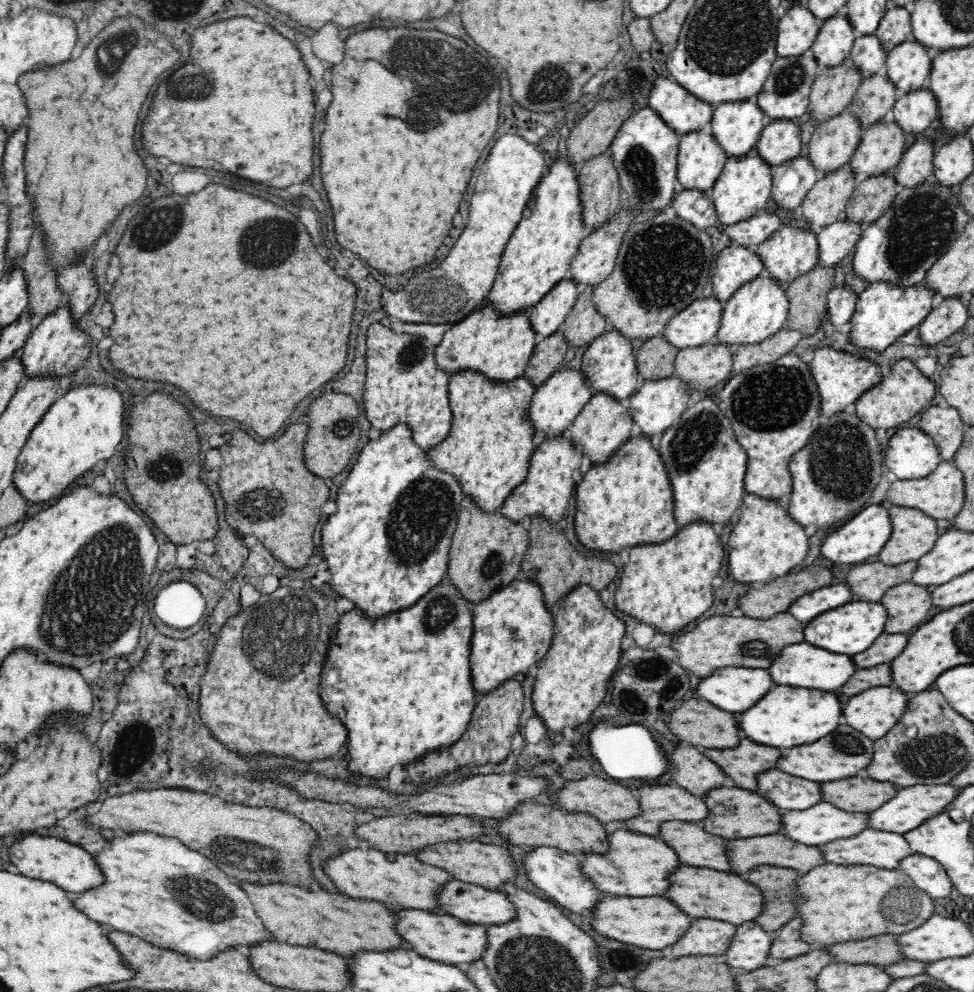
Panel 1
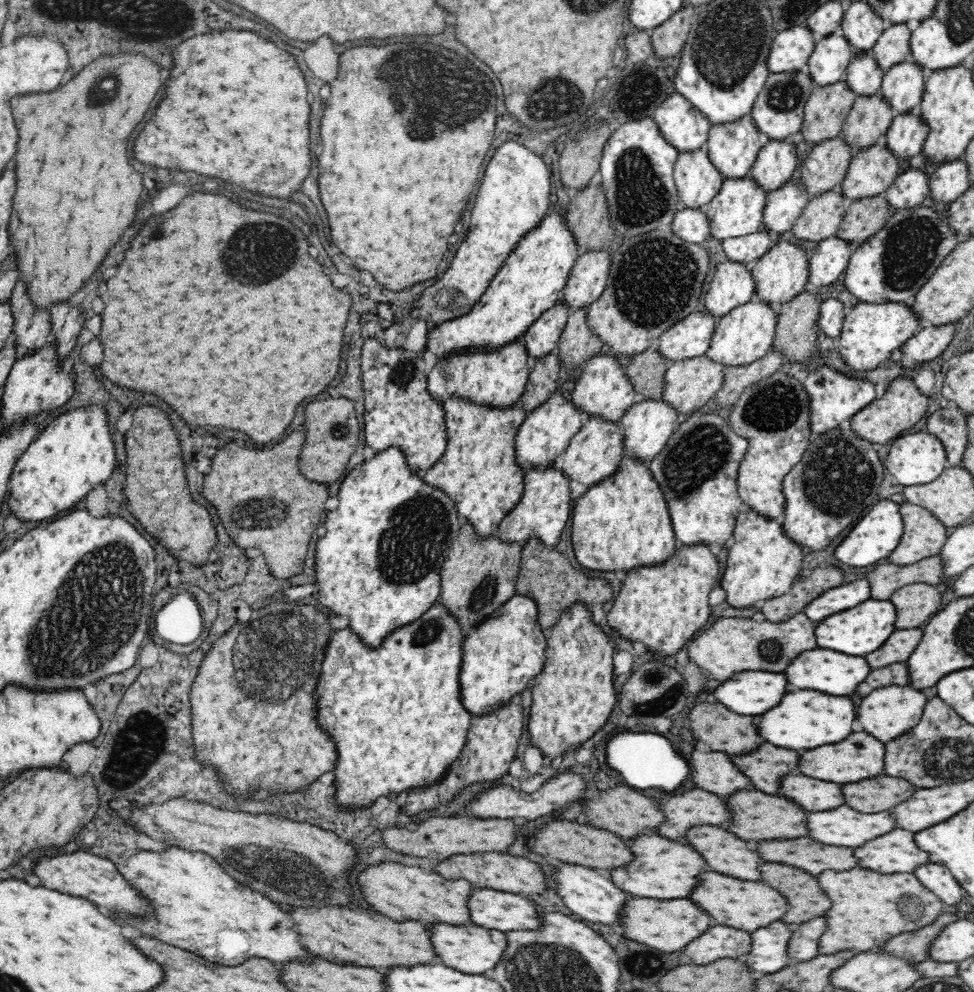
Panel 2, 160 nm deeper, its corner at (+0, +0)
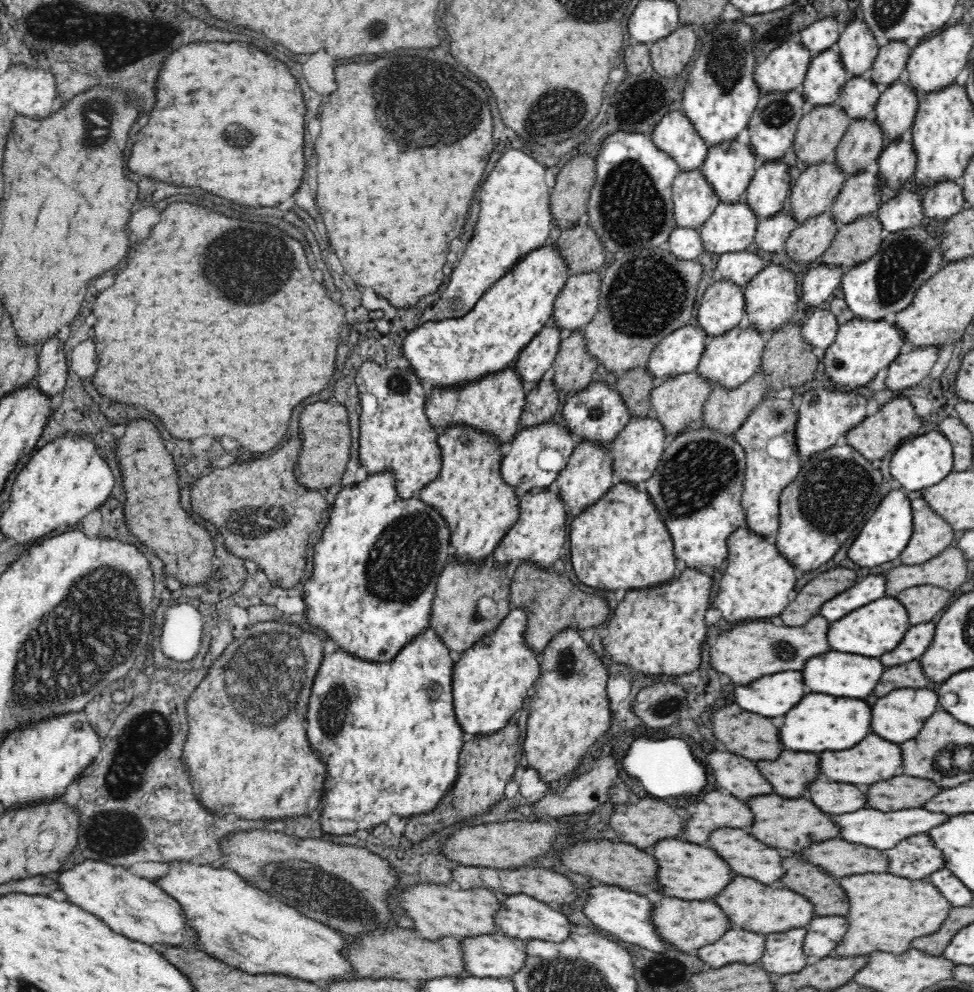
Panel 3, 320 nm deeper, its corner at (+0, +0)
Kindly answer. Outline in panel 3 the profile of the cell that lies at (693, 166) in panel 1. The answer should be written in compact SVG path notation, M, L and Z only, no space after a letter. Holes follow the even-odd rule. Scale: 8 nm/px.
M701 170L680 173L673 180L673 206L676 227L702 228L720 204Z

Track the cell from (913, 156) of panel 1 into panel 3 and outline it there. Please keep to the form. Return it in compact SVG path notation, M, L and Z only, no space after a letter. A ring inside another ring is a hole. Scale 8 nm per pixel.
M914 190L900 192L895 198L882 204L876 215L884 233L897 233L920 227L925 217L920 198Z

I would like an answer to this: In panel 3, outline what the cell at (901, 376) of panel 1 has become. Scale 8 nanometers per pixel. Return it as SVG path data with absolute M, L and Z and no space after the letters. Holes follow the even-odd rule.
M909 394L897 395L892 398L888 404L882 406L882 409L877 411L873 416L865 417L865 419L857 426L854 427L850 432L845 434L847 444L854 448L854 451L858 451L864 459L870 461L875 465L879 465L885 462L886 456L893 454L900 445L902 445L906 440L917 436L919 432L917 431L922 426L922 419L916 417L914 413L914 406L910 403L908 398Z

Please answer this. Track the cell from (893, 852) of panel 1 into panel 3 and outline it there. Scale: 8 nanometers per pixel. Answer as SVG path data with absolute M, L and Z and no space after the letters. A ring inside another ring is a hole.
M928 833L901 840L894 848L885 850L883 853L888 855L889 862L891 862L889 864L890 873L912 880L927 880L933 872L945 867L942 851L936 848Z

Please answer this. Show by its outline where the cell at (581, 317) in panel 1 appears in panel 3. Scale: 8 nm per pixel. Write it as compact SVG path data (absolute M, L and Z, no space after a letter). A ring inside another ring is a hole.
M574 331L562 339L549 374L558 392L572 398L594 382L598 363L588 355L584 335Z

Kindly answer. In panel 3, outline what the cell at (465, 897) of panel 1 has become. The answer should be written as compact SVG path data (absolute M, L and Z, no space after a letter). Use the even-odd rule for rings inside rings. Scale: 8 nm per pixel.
M516 894L516 896L501 897L503 906L495 914L495 923L499 926L500 932L523 941L543 940L555 943L564 942L572 933L575 926L562 910L555 905L548 905L541 900L527 895Z

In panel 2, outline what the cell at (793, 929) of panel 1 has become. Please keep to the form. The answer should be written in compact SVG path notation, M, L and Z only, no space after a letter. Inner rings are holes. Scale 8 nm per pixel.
M816 917L810 922L796 924L798 930L793 930L788 945L788 954L793 961L812 960L819 955L820 936L826 932L826 918Z

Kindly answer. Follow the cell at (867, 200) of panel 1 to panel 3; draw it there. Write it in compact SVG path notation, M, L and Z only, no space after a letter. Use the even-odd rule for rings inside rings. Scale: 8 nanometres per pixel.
M876 214L840 226L830 248L821 256L822 266L841 268L843 273L868 262L883 243L884 232Z

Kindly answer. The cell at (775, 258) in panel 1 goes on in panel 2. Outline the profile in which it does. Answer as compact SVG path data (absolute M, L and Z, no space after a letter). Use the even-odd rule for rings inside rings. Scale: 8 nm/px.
M785 240L775 242L773 247L764 253L762 259L749 267L754 279L754 295L758 300L776 309L776 314L779 314L784 303L794 299L804 290L809 276L809 258L806 251L794 243L791 244Z

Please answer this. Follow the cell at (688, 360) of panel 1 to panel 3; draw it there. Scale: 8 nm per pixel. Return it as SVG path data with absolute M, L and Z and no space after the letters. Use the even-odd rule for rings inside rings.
M696 370L666 379L662 384L656 384L651 390L650 405L653 409L652 417L660 421L666 436L676 438L680 433L700 425L706 399L712 391L713 387L711 384L706 379L700 378Z

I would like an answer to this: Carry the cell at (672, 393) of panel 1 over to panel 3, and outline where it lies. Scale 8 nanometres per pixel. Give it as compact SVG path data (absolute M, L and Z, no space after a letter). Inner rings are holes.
M654 417L632 418L610 444L610 458L614 460L612 462L614 481L642 487L643 482L654 474L663 455L664 446L666 446L666 433L658 419Z

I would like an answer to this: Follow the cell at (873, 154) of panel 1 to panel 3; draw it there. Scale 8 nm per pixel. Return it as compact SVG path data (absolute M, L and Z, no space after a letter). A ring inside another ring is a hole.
M862 172L848 176L840 195L830 208L830 214L836 226L844 226L860 217L876 214L881 206L882 187L878 174Z

